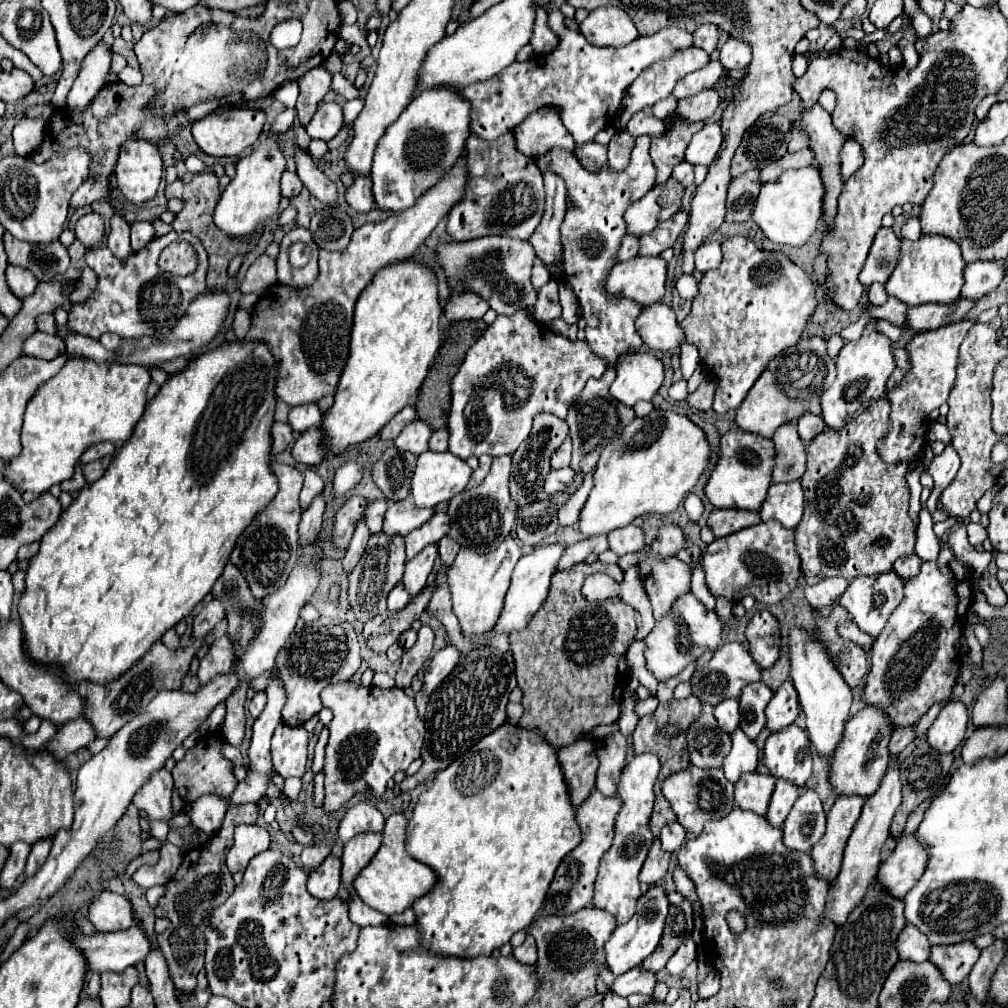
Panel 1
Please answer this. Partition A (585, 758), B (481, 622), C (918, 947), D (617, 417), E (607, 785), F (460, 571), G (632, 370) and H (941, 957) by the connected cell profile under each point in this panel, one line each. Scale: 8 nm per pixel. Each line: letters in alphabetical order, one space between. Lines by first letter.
A
B F
C
D
E
G
H

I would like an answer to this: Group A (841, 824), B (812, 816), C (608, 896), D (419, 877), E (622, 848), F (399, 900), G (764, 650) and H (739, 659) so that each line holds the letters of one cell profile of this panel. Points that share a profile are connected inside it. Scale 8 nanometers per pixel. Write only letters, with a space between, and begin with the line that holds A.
A
B
C E
D F
G
H

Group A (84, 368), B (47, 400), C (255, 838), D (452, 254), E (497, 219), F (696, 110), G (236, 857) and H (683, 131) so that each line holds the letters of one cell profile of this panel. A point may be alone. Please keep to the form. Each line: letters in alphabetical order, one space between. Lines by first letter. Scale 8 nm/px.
A B
C G
D
E
F
H

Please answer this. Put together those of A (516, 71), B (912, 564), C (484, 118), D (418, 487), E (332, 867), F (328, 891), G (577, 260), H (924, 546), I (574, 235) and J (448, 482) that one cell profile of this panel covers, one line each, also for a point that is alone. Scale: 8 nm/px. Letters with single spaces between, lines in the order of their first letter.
A C
B
D J
E F
G I
H

